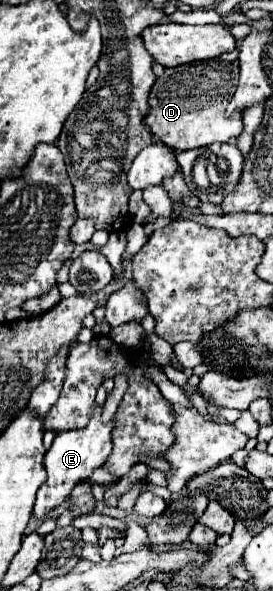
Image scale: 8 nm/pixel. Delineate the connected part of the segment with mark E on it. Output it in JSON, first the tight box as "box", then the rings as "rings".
{"box":[35,404,115,518],"rings":[[[93,404],[93,410],[89,414],[89,424],[79,430],[69,430],[63,434],[57,434],[53,440],[53,446],[45,454],[45,470],[47,470],[47,480],[41,484],[37,492],[37,502],[35,502],[35,514],[37,518],[43,518],[51,508],[59,506],[75,488],[75,484],[83,478],[87,478],[95,468],[99,468],[105,458],[111,454],[113,440],[111,432],[115,428],[115,420],[103,422],[101,420],[103,406]]]}

